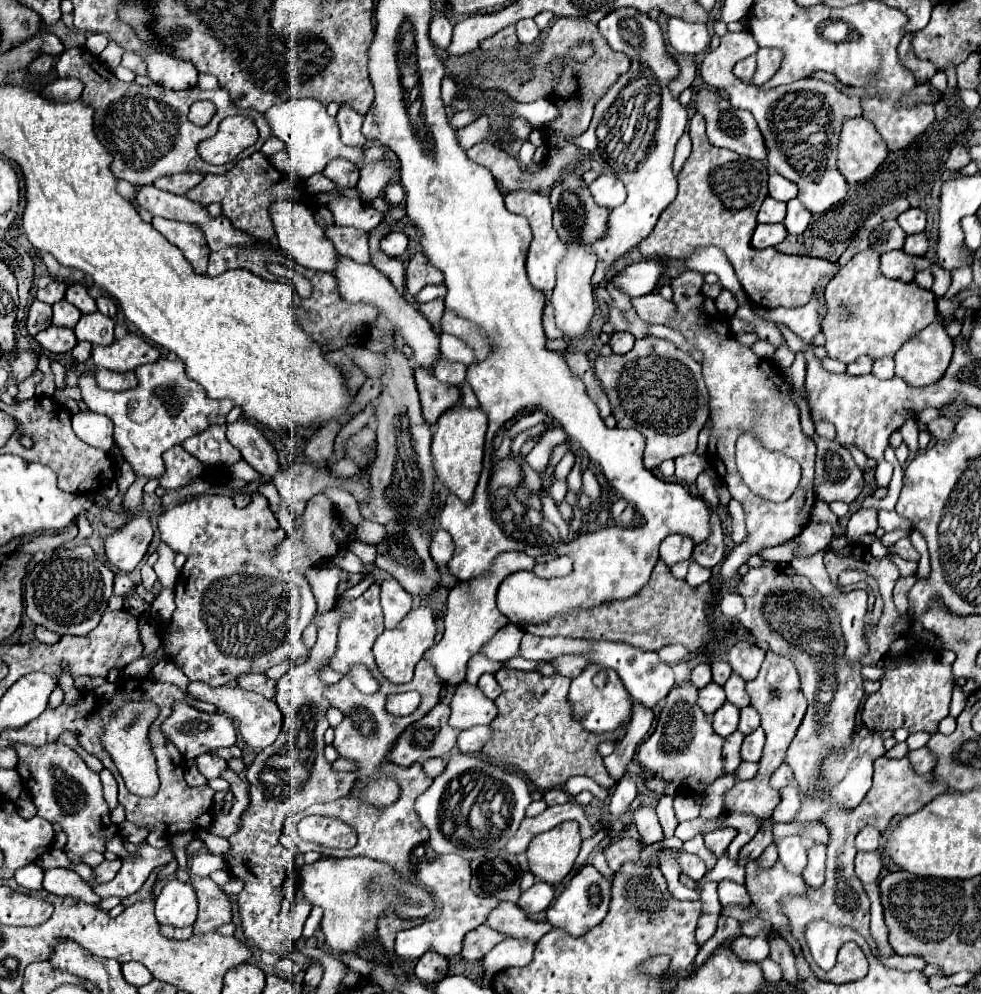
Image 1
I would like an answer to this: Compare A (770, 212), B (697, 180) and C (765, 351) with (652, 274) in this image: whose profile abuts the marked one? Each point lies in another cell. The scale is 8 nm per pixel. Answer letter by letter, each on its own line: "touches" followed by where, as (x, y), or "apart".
A: apart
B: touches (654, 256)
C: apart

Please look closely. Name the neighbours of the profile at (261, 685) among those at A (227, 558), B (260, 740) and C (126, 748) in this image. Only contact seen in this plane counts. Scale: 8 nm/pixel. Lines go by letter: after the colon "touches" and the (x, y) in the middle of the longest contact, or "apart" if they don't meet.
A: touches (249, 673)
B: touches (256, 692)
C: apart

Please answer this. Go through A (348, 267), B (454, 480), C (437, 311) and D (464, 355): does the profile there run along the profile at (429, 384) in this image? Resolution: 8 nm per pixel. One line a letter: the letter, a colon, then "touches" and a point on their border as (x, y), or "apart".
A: touches (423, 366)
B: touches (444, 412)
C: apart
D: apart

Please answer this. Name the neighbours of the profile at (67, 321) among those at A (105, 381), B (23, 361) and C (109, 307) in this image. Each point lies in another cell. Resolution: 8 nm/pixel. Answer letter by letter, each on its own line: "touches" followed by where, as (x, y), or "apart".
A: apart
B: apart
C: apart

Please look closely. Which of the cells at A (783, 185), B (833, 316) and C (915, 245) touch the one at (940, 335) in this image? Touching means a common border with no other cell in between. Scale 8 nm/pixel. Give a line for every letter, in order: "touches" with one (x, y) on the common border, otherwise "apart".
A: apart
B: touches (914, 334)
C: apart

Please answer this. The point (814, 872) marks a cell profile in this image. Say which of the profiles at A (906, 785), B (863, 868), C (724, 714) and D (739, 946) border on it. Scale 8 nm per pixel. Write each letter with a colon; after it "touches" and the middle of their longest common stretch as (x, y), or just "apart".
A: touches (825, 870)
B: apart
C: apart
D: apart

